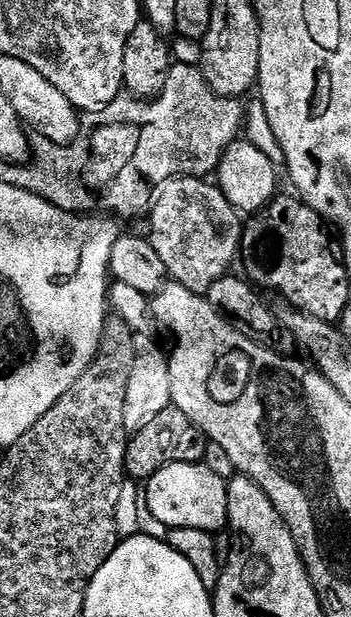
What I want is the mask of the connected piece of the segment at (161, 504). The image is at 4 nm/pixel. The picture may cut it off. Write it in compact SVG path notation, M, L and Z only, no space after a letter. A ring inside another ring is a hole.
M168 463L167 466L162 467L157 473L153 473L151 478L146 480L145 487L147 487L147 497L145 493L145 503L147 499L147 507L151 510L150 517L156 524L163 524L168 529L172 527L184 527L185 529L201 529L202 531L209 531L212 533L219 533L219 530L224 530L227 527L227 483L221 477L217 477L217 473L213 473L206 465L199 463Z

